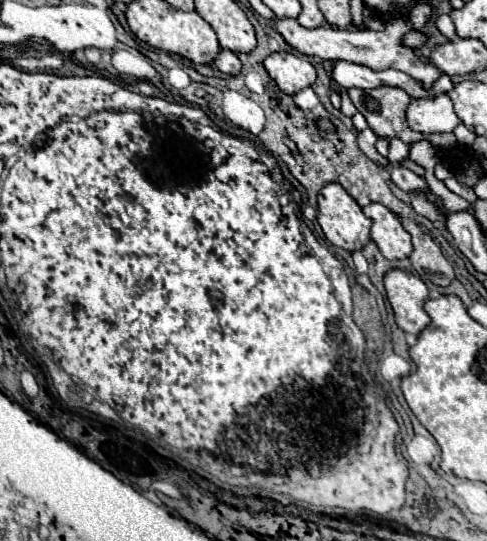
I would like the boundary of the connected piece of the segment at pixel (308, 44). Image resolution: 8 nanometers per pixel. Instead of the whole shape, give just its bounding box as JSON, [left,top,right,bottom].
[271,17,441,89]

